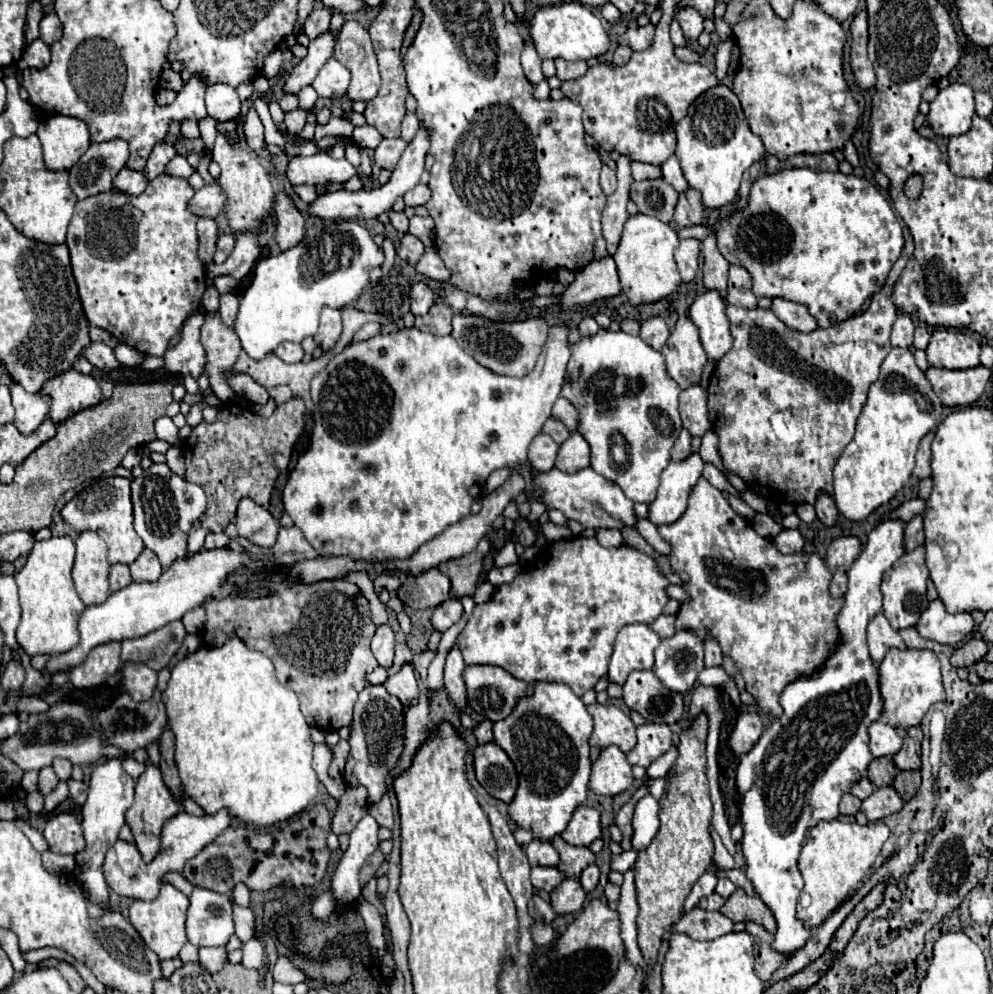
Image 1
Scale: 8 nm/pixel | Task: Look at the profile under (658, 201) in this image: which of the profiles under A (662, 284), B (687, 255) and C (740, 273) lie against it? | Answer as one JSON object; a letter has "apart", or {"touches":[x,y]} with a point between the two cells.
{"A":{"touches":[656,218]},"B":"apart","C":"apart"}

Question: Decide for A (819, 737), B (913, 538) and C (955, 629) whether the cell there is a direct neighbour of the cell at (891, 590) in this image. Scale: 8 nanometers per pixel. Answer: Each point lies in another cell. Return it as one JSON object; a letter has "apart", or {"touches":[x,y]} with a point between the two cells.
{"A":{"touches":[882,578]},"B":{"touches":[914,548]},"C":{"touches":[921,614]}}

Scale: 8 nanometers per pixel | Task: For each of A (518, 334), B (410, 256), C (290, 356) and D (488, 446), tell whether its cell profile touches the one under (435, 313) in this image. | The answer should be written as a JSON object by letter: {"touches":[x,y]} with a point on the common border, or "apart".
{"A":{"touches":[450,324]},"B":"apart","C":"apart","D":{"touches":[430,332]}}

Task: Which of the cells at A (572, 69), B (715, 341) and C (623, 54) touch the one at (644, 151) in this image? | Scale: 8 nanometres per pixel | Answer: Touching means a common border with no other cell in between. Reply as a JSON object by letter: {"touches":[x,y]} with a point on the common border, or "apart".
{"A":{"touches":[576,78]},"B":"apart","C":{"touches":[623,64]}}

